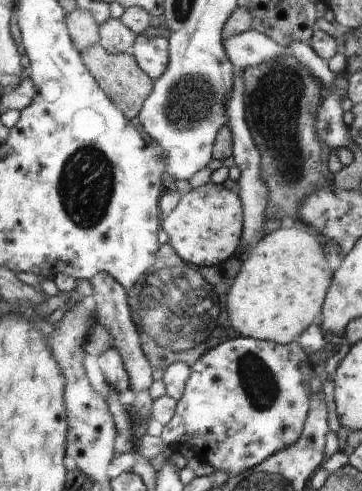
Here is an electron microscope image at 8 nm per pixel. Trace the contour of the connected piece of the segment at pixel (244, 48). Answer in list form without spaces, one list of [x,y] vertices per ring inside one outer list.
[[[253,30],[233,36],[229,40],[225,38],[223,43],[234,69],[240,71],[251,66],[259,66],[289,52],[289,48],[283,44]]]

